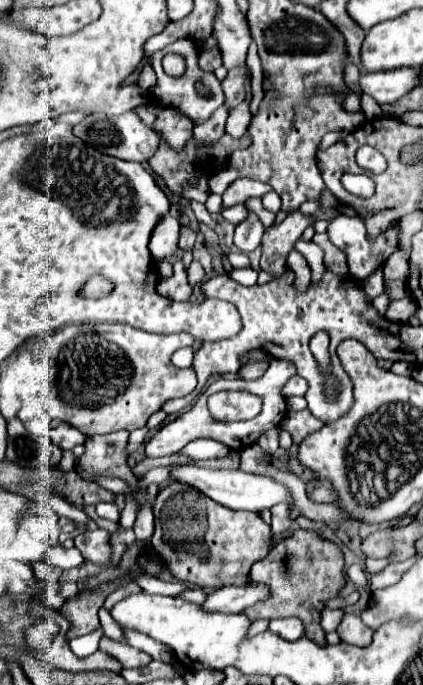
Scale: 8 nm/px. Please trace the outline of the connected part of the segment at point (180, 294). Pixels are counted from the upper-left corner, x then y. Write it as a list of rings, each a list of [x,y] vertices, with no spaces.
[[[182,261],[174,263],[174,273],[170,277],[160,277],[156,289],[162,297],[168,297],[172,301],[188,301],[188,297],[192,293],[192,287],[188,283],[186,269],[184,269]]]

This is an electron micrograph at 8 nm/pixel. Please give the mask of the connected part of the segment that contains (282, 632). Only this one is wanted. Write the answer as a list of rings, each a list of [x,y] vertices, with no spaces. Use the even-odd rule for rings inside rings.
[[[290,617],[290,619],[272,619],[270,625],[268,625],[268,631],[280,635],[282,639],[288,639],[288,641],[296,641],[298,637],[304,635],[304,627],[300,621],[296,621],[296,617]]]

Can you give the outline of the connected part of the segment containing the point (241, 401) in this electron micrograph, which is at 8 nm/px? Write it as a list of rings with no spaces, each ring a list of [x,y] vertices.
[[[218,391],[208,397],[208,409],[218,421],[254,419],[262,409],[262,397],[248,391]]]

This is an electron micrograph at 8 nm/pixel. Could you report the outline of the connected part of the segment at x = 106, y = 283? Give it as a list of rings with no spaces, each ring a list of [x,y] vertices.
[[[94,275],[94,277],[90,277],[90,279],[82,285],[80,293],[82,293],[82,297],[86,297],[86,299],[102,299],[102,297],[106,297],[112,289],[114,289],[114,283],[112,283],[110,279],[106,279],[106,277],[102,277],[102,275]]]

